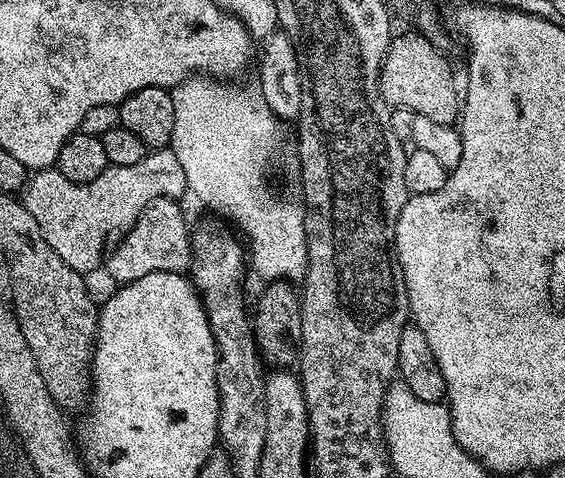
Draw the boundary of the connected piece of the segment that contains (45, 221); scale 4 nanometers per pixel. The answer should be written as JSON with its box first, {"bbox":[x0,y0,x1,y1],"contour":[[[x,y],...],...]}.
{"bbox":[23,150,186,274],"contour":[[[153,150],[143,162],[135,162],[135,166],[110,166],[99,178],[86,184],[71,182],[56,170],[34,171],[23,189],[23,203],[27,214],[35,218],[47,246],[71,270],[90,274],[102,267],[108,236],[117,238],[128,232],[151,202],[177,200],[186,192],[179,158],[175,158],[172,150]]]}

